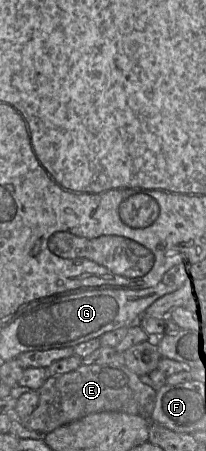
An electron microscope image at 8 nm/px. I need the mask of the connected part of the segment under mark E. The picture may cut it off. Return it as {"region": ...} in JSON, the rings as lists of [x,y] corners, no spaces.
{"region":[[[81,364],[74,371],[71,371],[71,372],[68,372],[65,374],[61,374],[61,375],[55,375],[55,376],[47,378],[45,383],[38,390],[39,402],[38,402],[36,409],[29,416],[26,416],[24,418],[20,418],[19,421],[25,428],[30,429],[30,430],[34,430],[37,432],[41,432],[45,435],[47,433],[55,430],[56,428],[58,428],[60,426],[69,424],[69,423],[74,422],[76,420],[79,420],[79,419],[81,419],[89,414],[99,413],[99,412],[122,412],[122,413],[126,413],[126,414],[136,416],[136,417],[139,417],[142,419],[147,419],[148,426],[149,426],[150,416],[151,416],[152,408],[153,408],[154,401],[155,401],[155,393],[156,393],[156,391],[154,389],[152,389],[150,386],[142,383],[140,381],[140,377],[137,374],[130,371],[125,365],[94,365],[94,364],[83,365],[83,364]]]}

